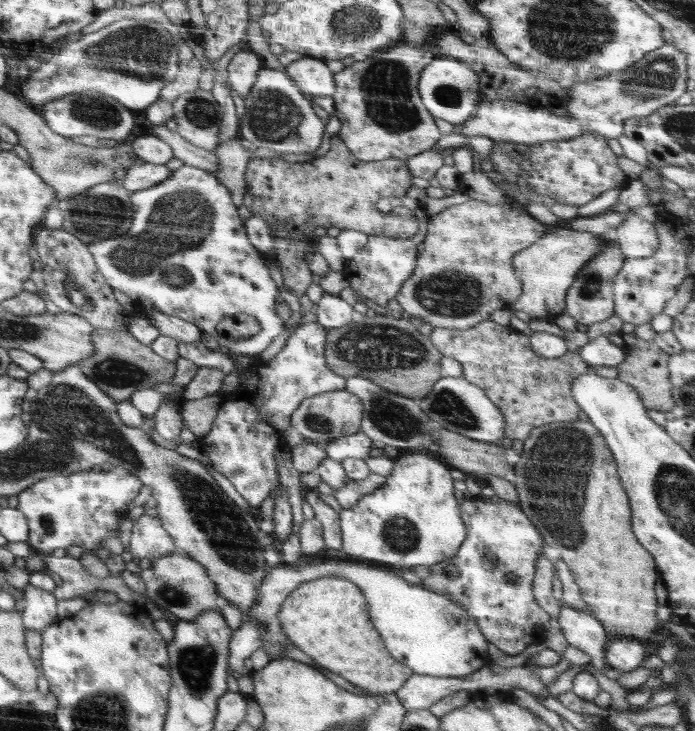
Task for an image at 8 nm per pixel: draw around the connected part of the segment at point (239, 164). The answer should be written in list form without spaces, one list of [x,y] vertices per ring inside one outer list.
[[[234,137],[218,144],[214,153],[218,157],[219,169],[213,175],[230,190],[232,202],[238,208],[247,191],[245,172],[252,151],[248,152]]]

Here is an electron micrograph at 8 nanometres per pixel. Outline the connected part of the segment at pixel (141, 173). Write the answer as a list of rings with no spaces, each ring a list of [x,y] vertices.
[[[134,164],[118,181],[122,183],[124,188],[130,190],[130,192],[136,192],[137,190],[144,190],[145,188],[150,188],[150,186],[162,182],[172,174],[172,171],[163,164]]]

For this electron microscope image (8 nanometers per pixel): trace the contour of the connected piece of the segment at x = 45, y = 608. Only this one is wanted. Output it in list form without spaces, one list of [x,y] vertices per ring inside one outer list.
[[[26,585],[23,590],[26,603],[22,612],[23,625],[31,631],[42,632],[48,625],[59,620],[56,615],[56,597],[50,591]]]

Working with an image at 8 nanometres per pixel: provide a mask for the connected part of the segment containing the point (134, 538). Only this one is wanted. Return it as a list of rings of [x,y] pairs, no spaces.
[[[140,515],[125,538],[126,548],[140,559],[160,558],[176,552],[174,539],[166,532],[158,518]]]

